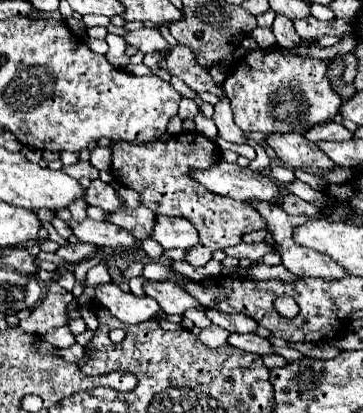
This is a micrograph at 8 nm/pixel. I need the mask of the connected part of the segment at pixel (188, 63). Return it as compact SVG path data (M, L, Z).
M174 46L166 54L166 70L170 76L178 76L186 86L190 86L194 92L212 92L222 94L222 90L216 86L212 76L204 66L196 62L196 56L186 46Z

